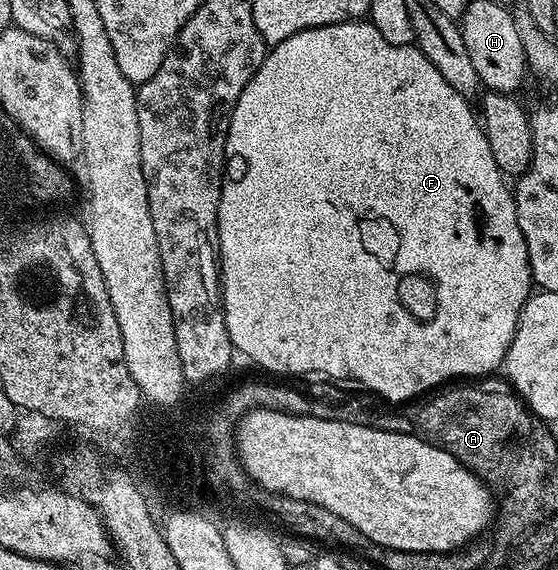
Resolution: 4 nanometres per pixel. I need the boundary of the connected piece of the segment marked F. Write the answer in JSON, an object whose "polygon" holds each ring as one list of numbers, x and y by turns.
{"polygon":[[352,21,350,23,334,23,333,25,321,25,313,29,305,29,301,33,293,33,285,41,274,44,263,58,263,64,253,73,249,85,241,93,237,105,231,114,229,121,229,133,225,141,225,170,223,173,223,188,219,198,219,212,217,213,217,225,219,226,219,269,221,272,221,286,223,289,223,316,227,322,227,332,231,338,231,346,236,352,248,355,259,367,272,371,275,375,311,375,314,371,320,371,323,375,332,375,335,379,343,379,348,375,356,379,363,387,368,387,375,395,388,399,391,403,403,403,406,399,414,400,424,393,436,390,446,379,459,381,462,375,487,375,494,367,498,368,507,356,509,345,515,336,517,321,521,317,521,309,527,304,527,298,533,293,533,280,531,278,531,266,529,265,529,253,525,245,525,237,521,233,521,225,517,225,517,209,515,208,515,196,512,188,507,187,508,180,493,159,493,152,489,149,489,141,486,133,477,118,476,112,471,112,472,104,461,93,453,89,437,73,437,66,425,53,421,53,414,45,393,45,377,33,377,29,370,21]]}

